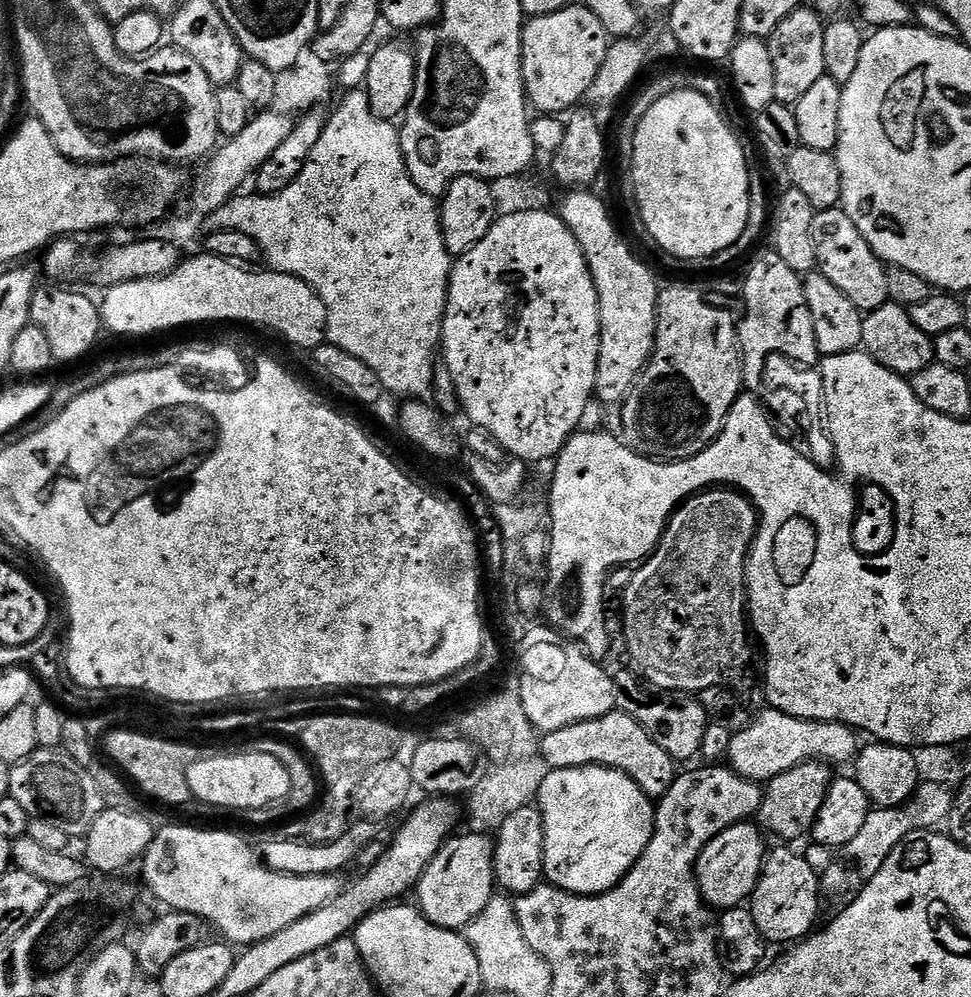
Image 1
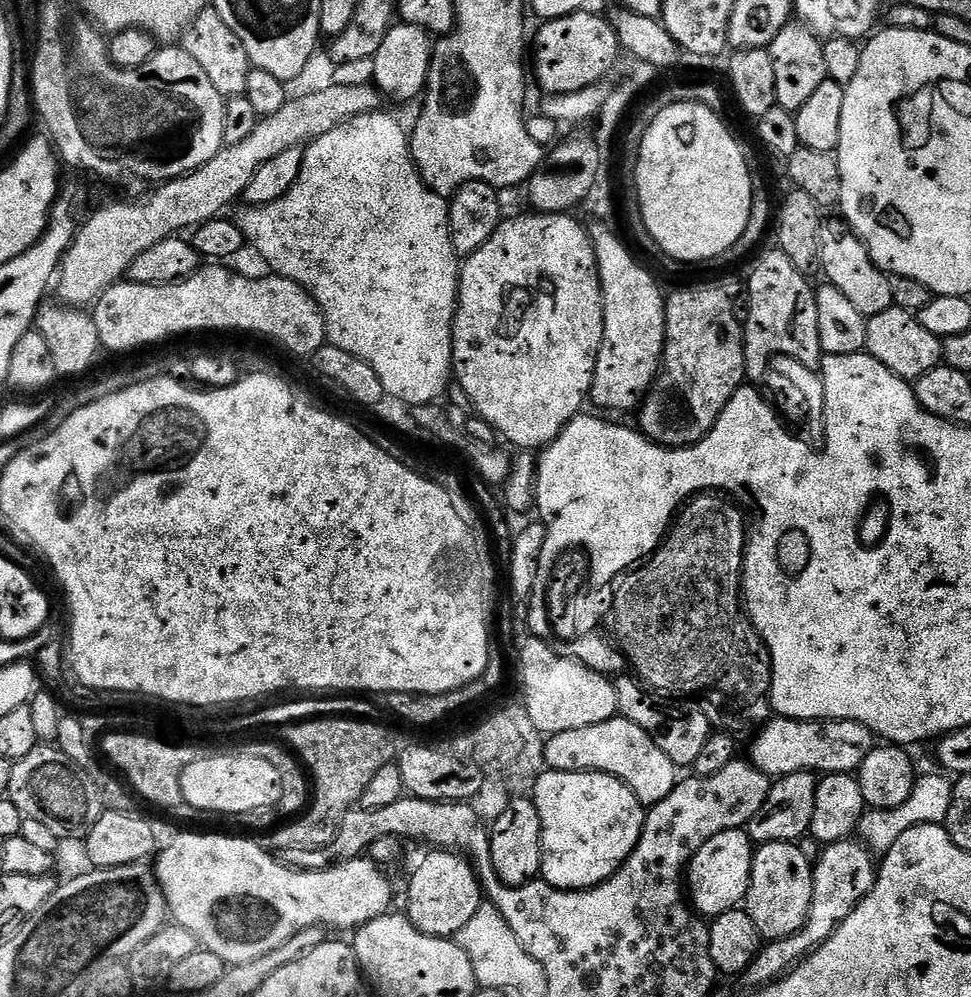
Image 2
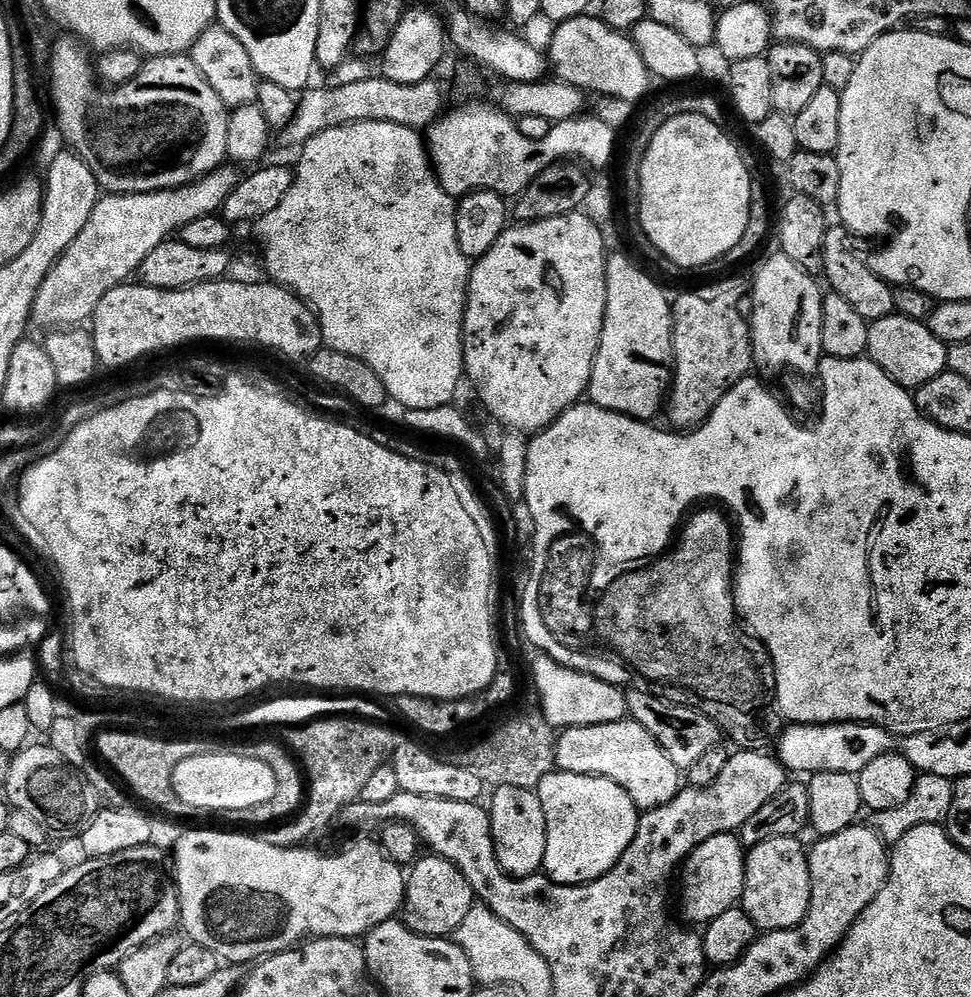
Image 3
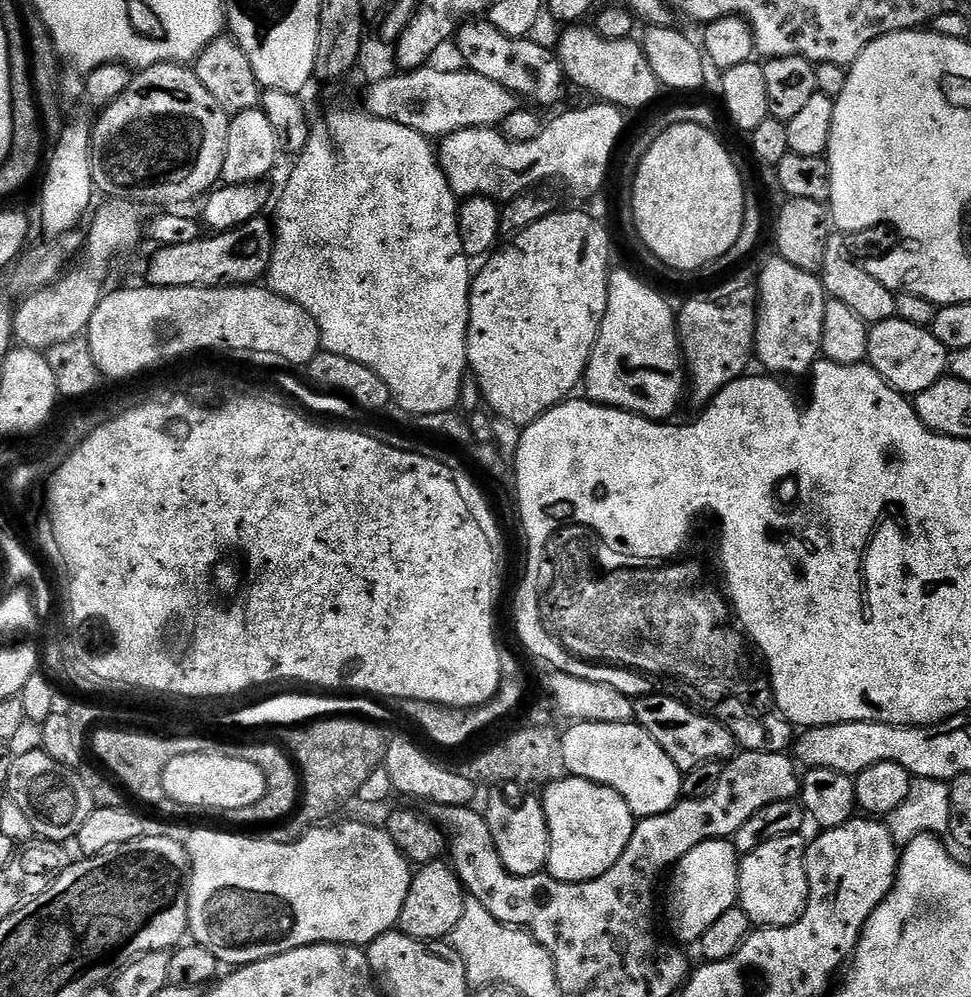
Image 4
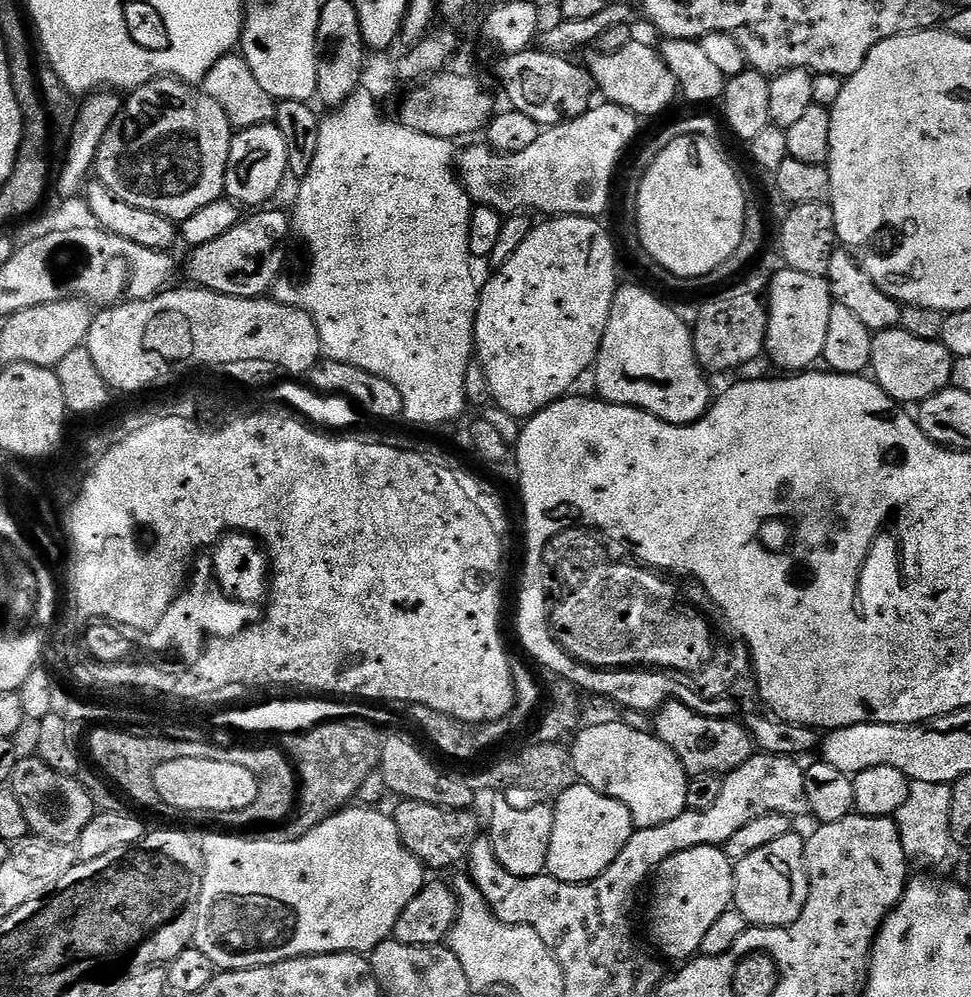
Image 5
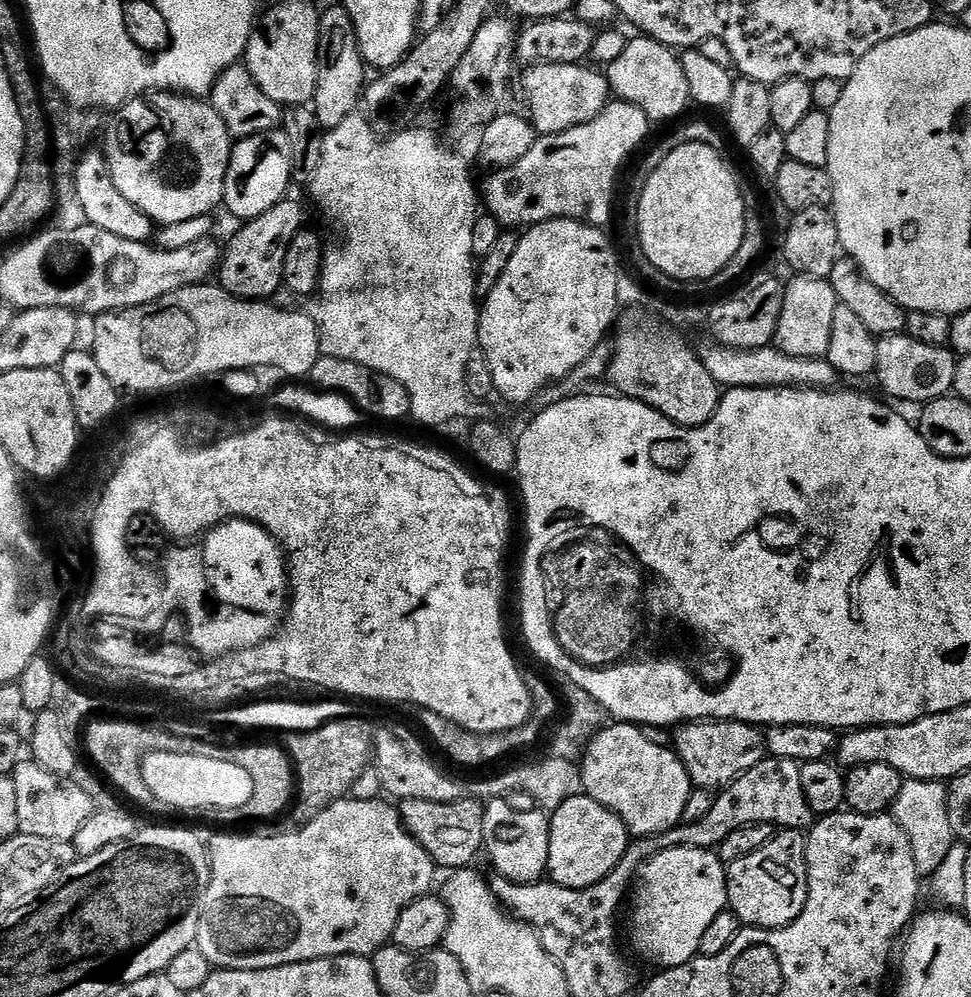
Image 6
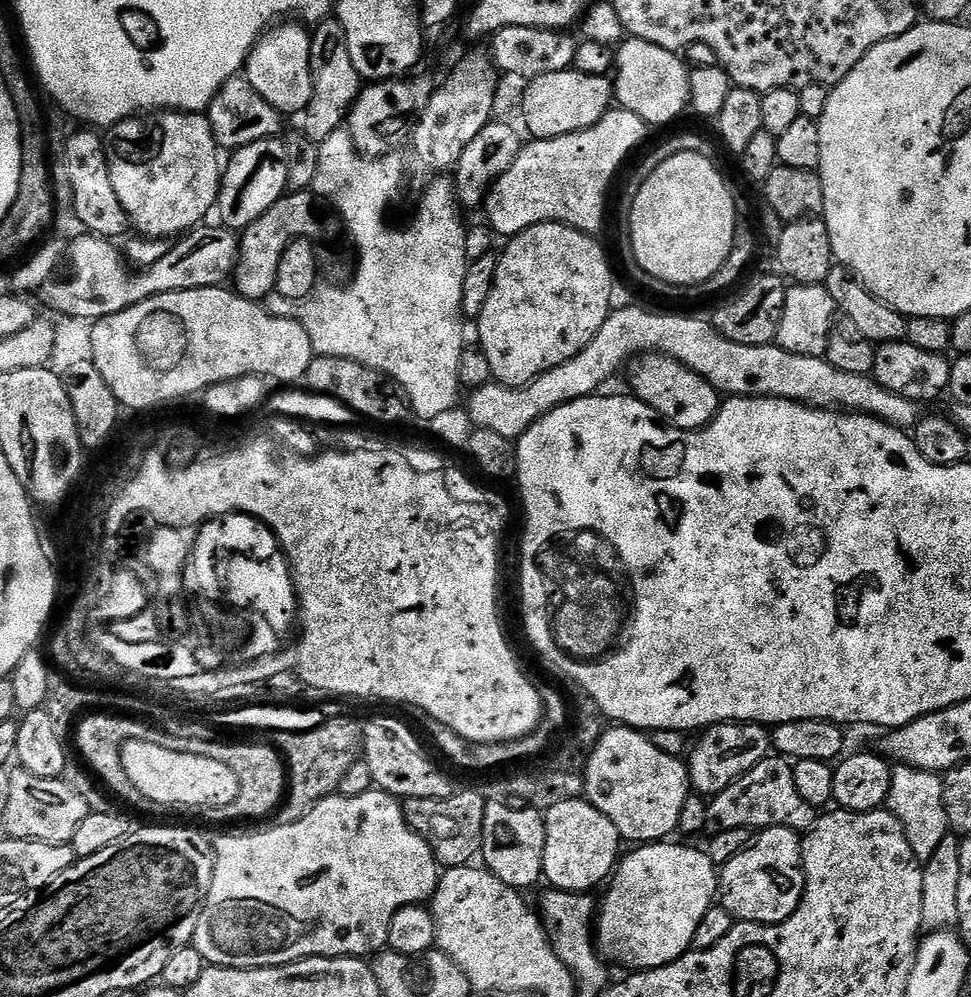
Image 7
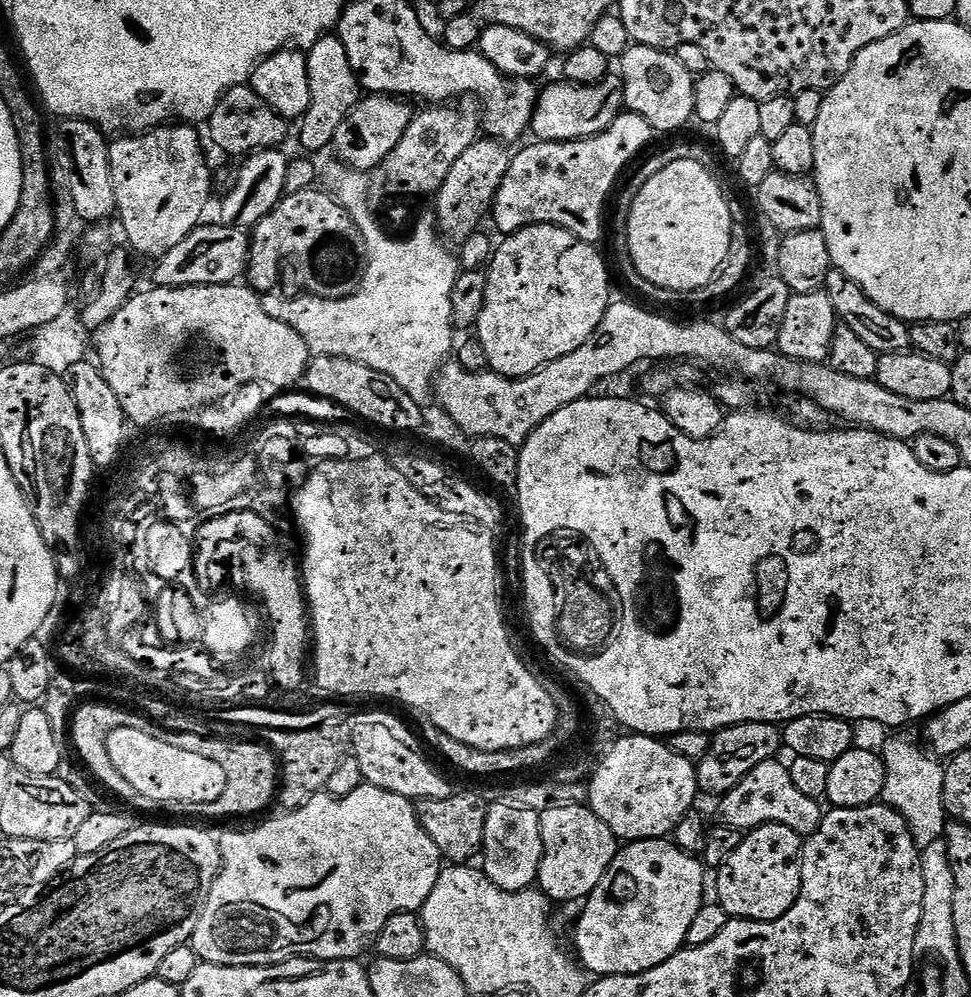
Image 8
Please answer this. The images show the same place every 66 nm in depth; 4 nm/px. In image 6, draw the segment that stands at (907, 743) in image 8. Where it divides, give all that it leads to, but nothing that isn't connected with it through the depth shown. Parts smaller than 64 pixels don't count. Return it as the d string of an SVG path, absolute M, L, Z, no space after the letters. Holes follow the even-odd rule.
M905 779L900 786L900 793L890 809L896 817L898 826L910 842L916 868L921 874L930 874L942 866L942 858L950 851L954 837L950 830L950 810L948 809L948 790L938 780Z

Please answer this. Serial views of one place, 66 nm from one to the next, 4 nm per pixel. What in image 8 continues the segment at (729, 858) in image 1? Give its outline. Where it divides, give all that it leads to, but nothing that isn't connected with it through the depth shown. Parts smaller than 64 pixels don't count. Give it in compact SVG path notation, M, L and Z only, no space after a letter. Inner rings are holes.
M667 839L633 840L625 843L617 851L614 862L610 866L610 870L606 870L602 882L589 894L587 900L583 901L581 908L584 909L581 910L580 921L576 924L577 953L575 952L575 955L578 957L579 963L589 973L592 971L593 977L596 978L601 976L633 976L634 974L642 974L646 970L654 970L654 966L662 966L662 962L666 962L675 952L685 947L684 939L686 934L690 930L694 918L698 918L698 910L706 902L706 896L704 896L704 872L706 873L705 865L693 853L683 852L676 843L669 842Z

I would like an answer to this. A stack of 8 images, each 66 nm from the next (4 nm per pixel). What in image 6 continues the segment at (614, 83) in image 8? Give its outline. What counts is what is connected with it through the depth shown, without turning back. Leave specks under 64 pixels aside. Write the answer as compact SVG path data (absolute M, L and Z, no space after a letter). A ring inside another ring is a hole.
M587 63L534 64L523 71L520 76L522 115L540 136L562 134L574 126L585 124L610 103L607 75Z

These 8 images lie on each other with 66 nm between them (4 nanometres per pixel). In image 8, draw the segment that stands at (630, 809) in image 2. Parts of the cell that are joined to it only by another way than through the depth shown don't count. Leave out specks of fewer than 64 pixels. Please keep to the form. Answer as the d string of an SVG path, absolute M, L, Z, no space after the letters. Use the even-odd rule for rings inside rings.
M582 804L546 810L540 813L540 821L544 861L540 867L539 891L553 902L587 900L614 862L618 851L616 836L602 818L593 814L591 807Z

